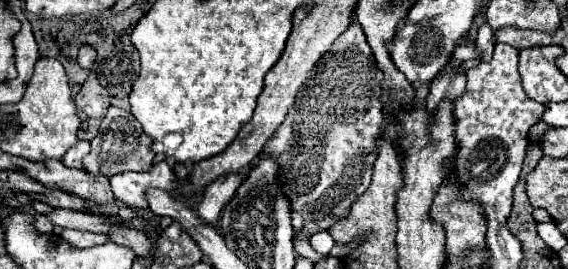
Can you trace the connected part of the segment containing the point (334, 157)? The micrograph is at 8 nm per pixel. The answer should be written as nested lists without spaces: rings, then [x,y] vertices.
[[[352,21],[350,27],[338,37],[338,41],[334,41],[330,53],[322,57],[322,63],[318,69],[314,69],[310,81],[302,85],[294,107],[286,115],[286,121],[268,139],[262,151],[278,155],[282,187],[292,199],[292,209],[304,217],[304,229],[310,229],[310,233],[326,231],[330,225],[334,225],[334,221],[338,221],[338,217],[344,217],[344,213],[350,211],[350,203],[354,203],[372,181],[370,165],[376,157],[374,141],[378,139],[384,123],[382,105],[378,101],[380,81],[382,73],[376,69],[376,61],[372,49],[366,43],[364,31],[356,21]]]

